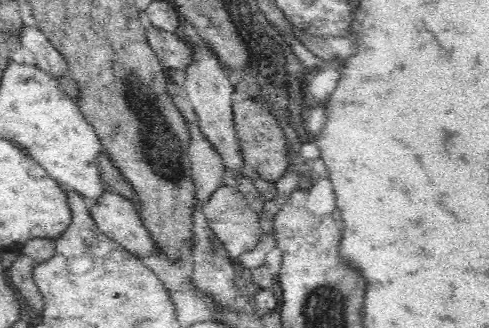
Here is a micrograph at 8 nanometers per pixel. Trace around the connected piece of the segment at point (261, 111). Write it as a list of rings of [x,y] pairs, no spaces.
[[[253,100],[233,102],[233,109],[235,129],[240,139],[240,148],[242,148],[246,166],[256,171],[264,180],[276,184],[291,168],[282,127],[268,110]]]

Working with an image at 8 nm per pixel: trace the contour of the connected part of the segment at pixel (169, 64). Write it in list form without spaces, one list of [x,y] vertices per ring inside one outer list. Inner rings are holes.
[[[152,24],[147,25],[146,29],[148,42],[159,56],[164,68],[185,72],[194,61],[191,47],[178,39],[174,33],[161,31]]]

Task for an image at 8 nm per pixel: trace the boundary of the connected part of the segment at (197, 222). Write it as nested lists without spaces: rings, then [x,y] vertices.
[[[196,198],[194,208],[192,208],[192,239],[191,255],[194,261],[192,272],[193,284],[200,291],[213,296],[215,302],[219,302],[224,307],[232,307],[234,298],[240,294],[234,281],[234,274],[239,269],[230,258],[228,251],[220,242],[220,239],[214,234],[209,227],[205,212],[204,204],[201,204]]]

